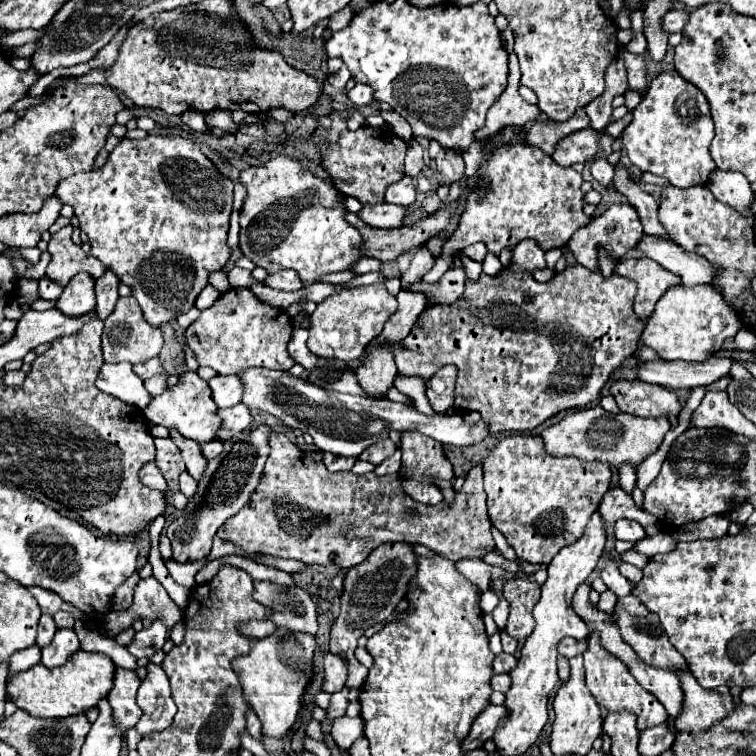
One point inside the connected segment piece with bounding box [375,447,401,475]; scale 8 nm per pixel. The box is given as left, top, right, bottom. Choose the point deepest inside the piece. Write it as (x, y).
(391, 465)

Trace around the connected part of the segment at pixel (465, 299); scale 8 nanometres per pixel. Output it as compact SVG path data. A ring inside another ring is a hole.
M581 263L555 273L547 283L539 283L531 275L515 271L501 271L499 275L481 273L477 281L467 279L465 293L455 303L429 303L417 317L411 335L403 343L391 345L391 353L401 375L421 377L425 381L443 365L457 365L455 411L467 413L471 399L471 411L481 413L489 423L489 435L533 431L559 411L589 405L599 395L613 369L635 355L645 327L633 311L635 295L637 283L633 279L617 273L603 277L601 271L591 271ZM525 295L531 295L531 301L525 301Z

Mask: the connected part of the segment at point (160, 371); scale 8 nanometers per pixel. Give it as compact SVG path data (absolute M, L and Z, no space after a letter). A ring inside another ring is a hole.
M149 359L147 363L141 363L141 365L133 365L133 371L141 377L141 379L149 379L149 377L155 377L155 375L167 375L167 371L163 369L163 365L159 363L159 359Z

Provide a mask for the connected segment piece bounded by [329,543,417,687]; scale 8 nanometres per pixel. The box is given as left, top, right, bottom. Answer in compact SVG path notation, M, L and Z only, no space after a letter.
M383 543L377 549L373 549L373 553L369 553L369 557L361 565L355 565L345 573L341 615L333 623L329 649L333 653L345 653L349 659L347 687L359 687L367 679L367 669L353 659L357 639L363 637L367 627L373 627L375 623L385 621L389 615L395 613L399 601L407 593L413 573L417 573L417 555L411 543Z

